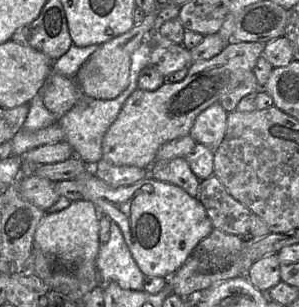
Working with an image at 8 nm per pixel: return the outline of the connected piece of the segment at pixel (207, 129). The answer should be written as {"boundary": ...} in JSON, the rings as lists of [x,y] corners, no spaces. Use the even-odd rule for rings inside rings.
{"boundary":[[[216,102],[197,116],[189,134],[214,152],[224,139],[227,117],[228,112]]]}

